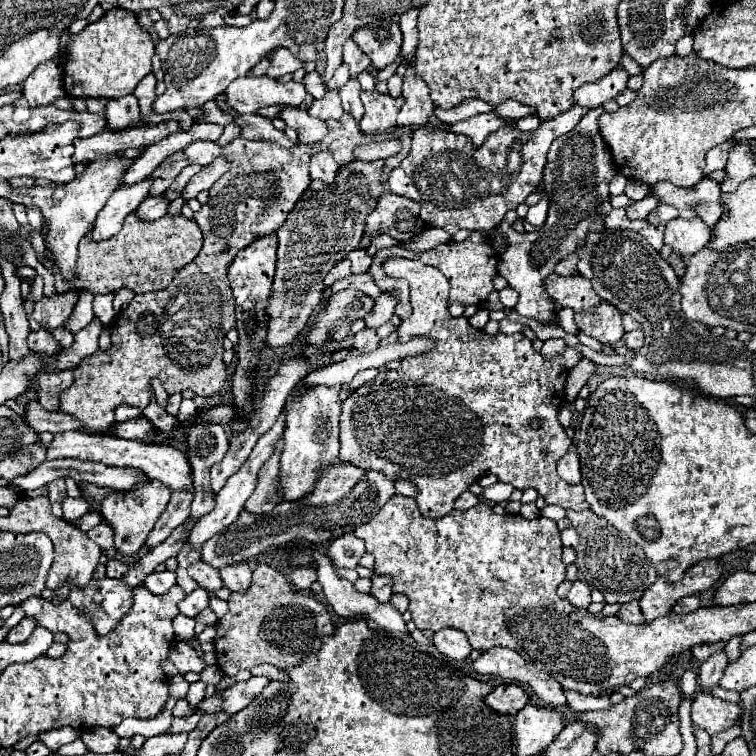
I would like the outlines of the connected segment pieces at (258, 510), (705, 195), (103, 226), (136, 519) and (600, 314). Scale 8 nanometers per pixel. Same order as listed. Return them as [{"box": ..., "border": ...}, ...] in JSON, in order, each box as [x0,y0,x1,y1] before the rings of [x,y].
[{"box":[244,441,283,515],"border":[[[282,441],[274,445],[270,459],[260,467],[256,489],[244,505],[248,513],[254,515],[270,513],[276,504],[283,502],[282,493],[278,493],[278,483],[276,483],[280,473],[280,453],[282,453]]]},{"box":[652,177,724,227],"border":[[[708,177],[698,181],[694,187],[676,187],[668,181],[662,181],[652,185],[652,191],[662,203],[676,207],[682,219],[698,217],[708,227],[714,227],[714,223],[718,223],[724,213],[720,185]]]},{"box":[92,177,150,241],"border":[[[150,177],[144,181],[132,185],[132,187],[120,187],[112,193],[112,197],[106,201],[102,211],[96,217],[96,225],[92,231],[94,241],[104,241],[112,235],[116,235],[122,229],[124,217],[138,209],[138,205],[150,195]]]},{"box":[102,481,170,555],"border":[[[148,481],[146,485],[140,485],[130,491],[112,491],[110,495],[106,495],[106,499],[102,499],[102,515],[114,529],[114,547],[118,553],[134,555],[144,545],[154,523],[166,509],[170,495],[170,487],[162,485],[160,481]]]},{"box":[576,303,624,345],"border":[[[602,303],[584,313],[576,313],[576,325],[582,333],[594,337],[602,345],[614,345],[624,335],[622,315],[610,303]]]}]

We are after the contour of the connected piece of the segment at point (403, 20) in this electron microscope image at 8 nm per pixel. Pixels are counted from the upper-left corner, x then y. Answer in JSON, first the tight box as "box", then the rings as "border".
{"box":[400,7,420,59],"border":[[[420,7],[412,9],[412,11],[406,11],[402,17],[400,17],[400,29],[402,29],[402,35],[404,35],[404,43],[402,43],[402,59],[406,59],[406,55],[414,53],[416,51],[416,45],[418,45],[418,11]]]}

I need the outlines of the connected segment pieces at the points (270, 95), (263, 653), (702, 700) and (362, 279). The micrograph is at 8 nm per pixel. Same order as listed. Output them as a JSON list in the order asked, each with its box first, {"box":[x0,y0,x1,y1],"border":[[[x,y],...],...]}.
[{"box":[226,75,306,113],"border":[[[244,75],[238,81],[232,81],[226,89],[228,103],[236,109],[236,113],[256,113],[268,105],[292,105],[300,107],[306,99],[306,89],[302,83],[288,81],[282,83],[270,77],[254,77]]]},{"box":[214,563,334,675],"border":[[[258,563],[254,567],[254,577],[248,593],[232,593],[228,599],[230,611],[218,621],[216,625],[216,637],[214,637],[214,649],[216,649],[216,659],[218,667],[222,669],[224,675],[236,675],[240,669],[252,669],[262,663],[276,665],[278,669],[284,667],[294,667],[302,661],[302,657],[308,657],[316,649],[320,649],[320,641],[324,635],[334,633],[334,623],[330,619],[330,613],[324,603],[316,601],[314,597],[294,591],[290,581],[276,571],[274,567],[266,563]]]},{"box":[692,693,740,735],"border":[[[696,693],[692,701],[692,721],[706,729],[710,735],[726,731],[738,723],[740,711],[740,705],[704,693]]]},{"box":[326,273,382,299],"border":[[[370,273],[350,275],[350,277],[342,279],[342,281],[336,281],[326,293],[338,293],[342,289],[360,289],[360,291],[364,291],[372,299],[378,299],[378,295],[382,293],[382,289],[378,289],[378,285],[374,283],[374,277],[370,277]]]}]

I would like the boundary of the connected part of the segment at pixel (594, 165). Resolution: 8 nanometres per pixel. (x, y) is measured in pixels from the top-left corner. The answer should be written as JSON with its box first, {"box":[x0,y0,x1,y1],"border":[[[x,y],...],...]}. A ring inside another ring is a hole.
{"box":[498,107,616,323],"border":[[[602,107],[592,109],[568,135],[562,135],[552,143],[544,169],[544,185],[546,197],[550,199],[550,211],[540,230],[534,233],[516,233],[512,229],[514,211],[508,211],[498,227],[510,243],[508,249],[500,255],[498,275],[502,273],[508,285],[520,293],[520,301],[514,309],[520,315],[526,315],[538,323],[548,323],[554,307],[552,299],[542,287],[544,277],[554,271],[554,265],[560,259],[576,251],[578,243],[584,241],[588,231],[602,231],[604,217],[610,213],[608,183],[614,177],[616,169],[612,163],[612,155],[606,143],[602,141],[602,135],[598,133],[600,113],[604,113]],[[560,239],[564,245],[557,245]]]}

